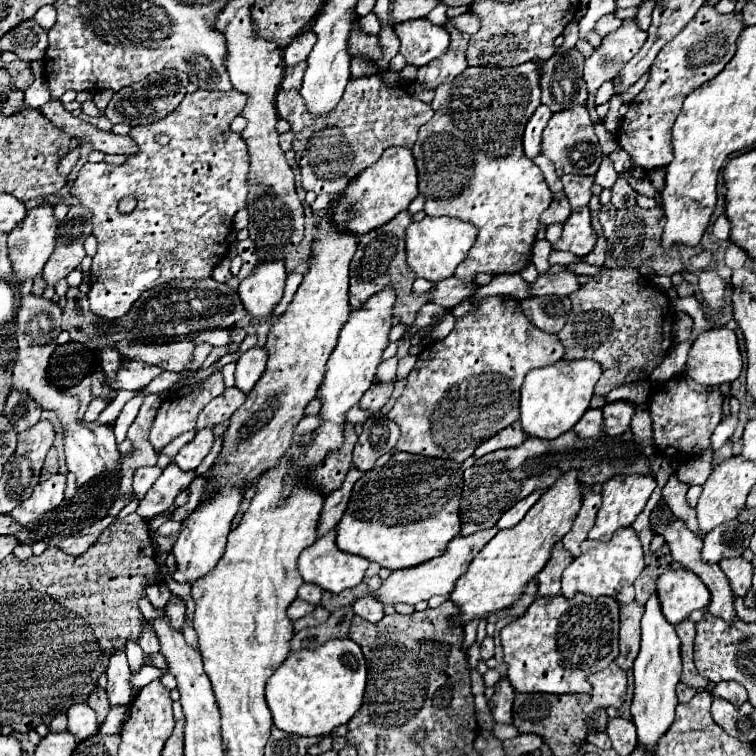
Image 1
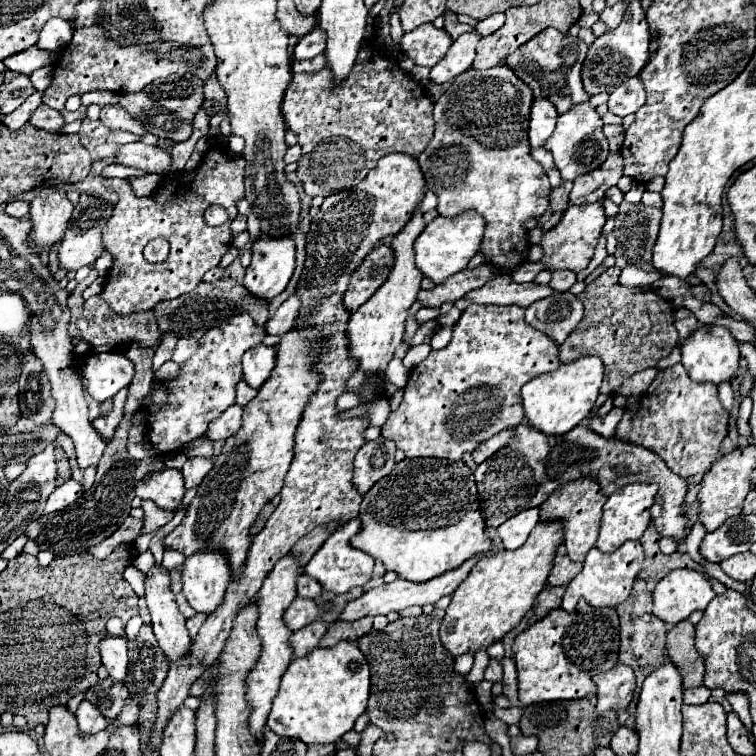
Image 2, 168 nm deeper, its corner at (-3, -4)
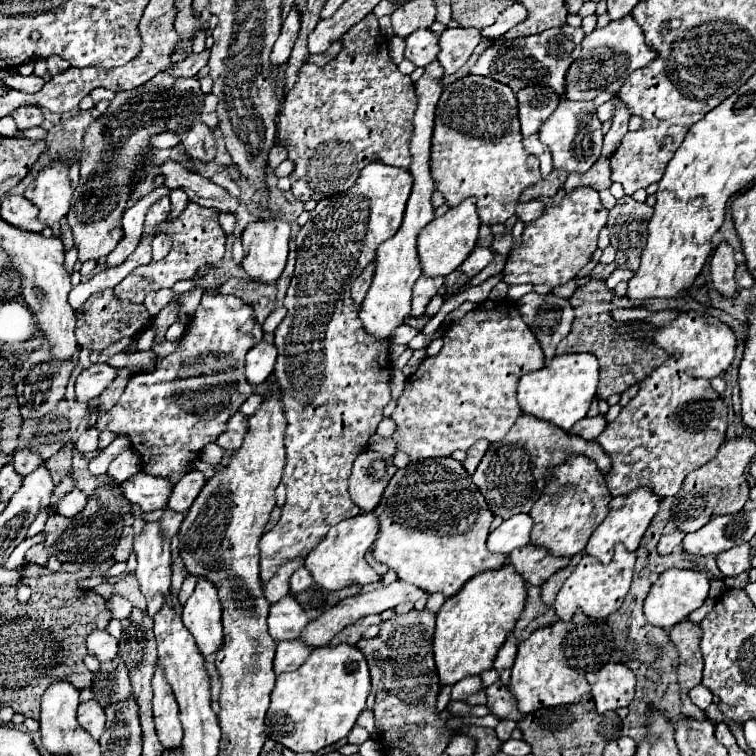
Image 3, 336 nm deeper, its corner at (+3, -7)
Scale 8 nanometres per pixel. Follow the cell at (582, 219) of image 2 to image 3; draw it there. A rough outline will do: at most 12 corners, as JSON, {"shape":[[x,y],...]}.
{"shape":[[590,187],[524,227],[504,281],[568,283],[608,211]]}

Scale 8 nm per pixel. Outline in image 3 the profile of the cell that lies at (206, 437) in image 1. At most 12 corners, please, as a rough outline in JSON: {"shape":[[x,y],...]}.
{"shape":[[188,471],[172,489],[168,509],[186,513],[206,479]]}

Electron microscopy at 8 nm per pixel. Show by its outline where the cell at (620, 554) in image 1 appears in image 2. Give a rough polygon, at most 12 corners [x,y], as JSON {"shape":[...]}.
{"shape":[[638,540],[618,552],[592,548],[568,584],[562,608],[580,596],[614,608],[630,596],[644,550]]}

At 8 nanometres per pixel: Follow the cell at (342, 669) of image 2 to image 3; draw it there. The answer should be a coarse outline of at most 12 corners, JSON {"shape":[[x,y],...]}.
{"shape":[[316,647],[276,677],[266,735],[316,753],[366,705],[356,647]]}

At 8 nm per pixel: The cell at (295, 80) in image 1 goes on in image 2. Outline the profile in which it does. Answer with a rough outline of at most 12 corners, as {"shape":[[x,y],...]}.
{"shape":[[326,56],[294,60],[292,70],[318,72],[326,66]]}

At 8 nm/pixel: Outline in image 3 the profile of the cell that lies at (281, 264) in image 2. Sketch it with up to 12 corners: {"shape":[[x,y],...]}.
{"shape":[[268,219],[242,233],[242,267],[276,283],[288,259],[290,225]]}

